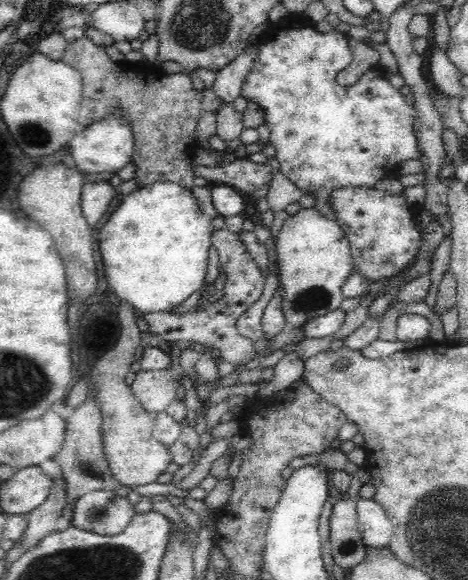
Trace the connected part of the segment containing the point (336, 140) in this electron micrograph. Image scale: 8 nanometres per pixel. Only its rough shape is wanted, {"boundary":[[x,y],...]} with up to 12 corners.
{"boundary":[[283,28],[241,84],[280,170],[333,189],[420,159],[413,100],[339,30]]}

